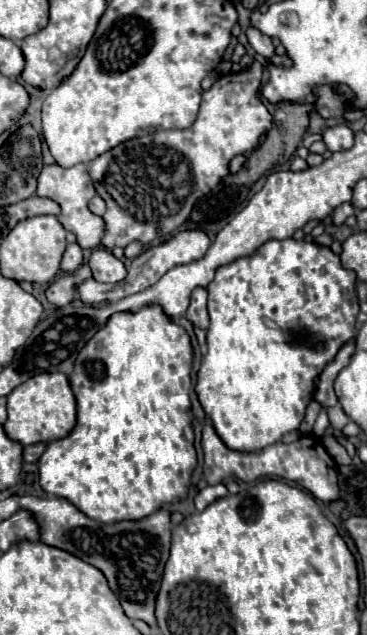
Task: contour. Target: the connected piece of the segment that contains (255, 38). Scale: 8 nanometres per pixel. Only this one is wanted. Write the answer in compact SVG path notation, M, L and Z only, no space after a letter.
M253 26L247 28L247 40L249 40L251 48L253 48L257 54L269 58L273 64L289 66L289 58L287 58L287 56L277 56L277 54L275 54L275 48L273 48L273 44L271 44L271 38L265 36L265 34L261 34L257 28L253 28Z

